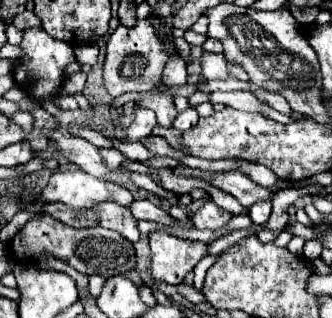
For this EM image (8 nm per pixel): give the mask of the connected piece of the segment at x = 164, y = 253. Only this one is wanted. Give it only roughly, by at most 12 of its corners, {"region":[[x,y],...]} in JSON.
{"region":[[149,234],[152,282],[178,286],[208,244]]}

